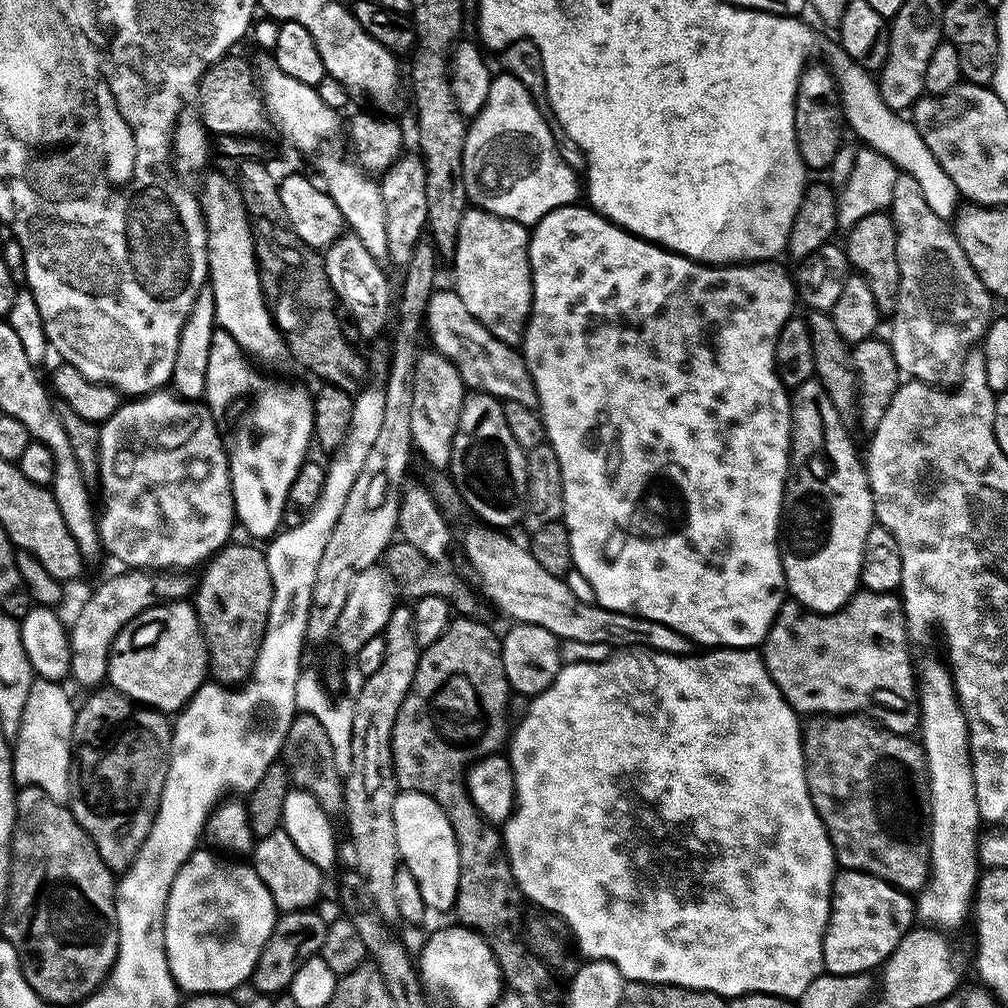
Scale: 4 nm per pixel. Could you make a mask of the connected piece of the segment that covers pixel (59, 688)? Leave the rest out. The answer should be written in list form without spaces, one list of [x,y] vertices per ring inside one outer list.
[[[33,679],[26,706],[22,708],[22,722],[11,749],[13,781],[20,786],[40,788],[50,794],[54,802],[67,805],[74,783],[72,731],[76,708],[64,687],[63,683],[55,680]]]

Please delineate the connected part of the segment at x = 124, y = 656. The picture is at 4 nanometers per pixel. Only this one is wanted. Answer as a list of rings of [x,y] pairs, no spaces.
[[[174,600],[166,604],[157,604],[154,608],[147,608],[145,612],[135,616],[128,625],[117,634],[112,643],[110,654],[108,655],[108,674],[106,680],[115,691],[122,693],[123,696],[128,697],[130,700],[135,700],[136,703],[141,706],[155,708],[156,711],[165,714],[176,714],[188,703],[189,698],[200,688],[201,684],[205,683],[209,672],[208,643],[204,640],[204,631],[200,629],[200,620],[196,617],[196,609],[191,603],[185,602],[184,600]]]

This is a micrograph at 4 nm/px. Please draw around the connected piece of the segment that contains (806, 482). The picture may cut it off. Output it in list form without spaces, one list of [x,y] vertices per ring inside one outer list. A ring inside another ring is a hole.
[[[815,378],[802,382],[802,386],[794,389],[790,396],[792,406],[792,442],[790,445],[790,463],[788,465],[788,479],[784,485],[784,507],[782,509],[782,547],[780,550],[780,561],[784,563],[784,583],[787,591],[792,592],[791,599],[797,604],[804,605],[811,612],[838,612],[858,591],[860,584],[860,567],[862,566],[862,554],[866,546],[866,534],[870,534],[874,523],[874,513],[872,510],[872,491],[868,485],[868,473],[865,461],[856,453],[856,448],[852,445],[852,440],[848,437],[848,432],[844,429],[845,417],[840,415],[840,411],[830,402],[830,394],[822,386],[822,382]]]

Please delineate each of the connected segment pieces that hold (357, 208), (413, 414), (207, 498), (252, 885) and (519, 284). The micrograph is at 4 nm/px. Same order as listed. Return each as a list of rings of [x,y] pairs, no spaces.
[[[320,156],[316,160],[316,168],[320,171],[321,176],[319,179],[328,196],[334,198],[351,235],[359,238],[362,246],[366,246],[366,250],[370,250],[372,256],[387,257],[386,226],[388,223],[386,222],[386,206],[382,202],[380,185],[369,173],[364,171],[363,167],[353,164],[347,164],[340,156]]]
[[[421,351],[414,370],[414,406],[410,406],[410,430],[415,451],[424,455],[430,467],[440,468],[436,470],[447,469],[452,463],[452,443],[458,430],[465,395],[462,378],[450,361],[441,352]]]
[[[157,390],[154,392],[149,392],[147,396],[141,396],[139,398],[129,399],[127,402],[121,403],[120,408],[116,411],[111,418],[104,421],[103,424],[99,425],[98,428],[100,434],[100,442],[98,445],[98,455],[100,457],[100,474],[98,477],[98,489],[100,488],[100,500],[104,505],[99,505],[98,508],[98,523],[100,526],[100,542],[105,553],[109,552],[114,559],[120,563],[128,570],[192,570],[192,568],[197,564],[197,566],[203,565],[205,562],[212,559],[225,544],[229,543],[230,537],[228,536],[232,532],[232,524],[237,523],[236,518],[236,507],[234,506],[234,498],[232,497],[232,483],[230,482],[230,470],[228,469],[228,456],[224,452],[224,443],[220,437],[220,431],[216,425],[215,418],[212,417],[211,410],[208,409],[207,403],[197,402],[194,400],[184,400],[181,396],[176,395],[175,392],[171,390]]]
[[[197,850],[192,853],[170,886],[168,905],[164,915],[164,941],[170,974],[177,988],[184,994],[197,992],[235,993],[239,984],[247,985],[252,971],[270,938],[270,930],[276,925],[278,909],[270,898],[270,890],[258,878],[247,863],[231,864],[231,859],[221,858],[215,851]]]
[[[469,207],[462,218],[462,226],[458,226],[456,253],[452,257],[456,270],[454,290],[466,310],[470,310],[494,338],[513,346],[523,341],[524,328],[532,312],[529,235],[529,229],[523,224]]]

